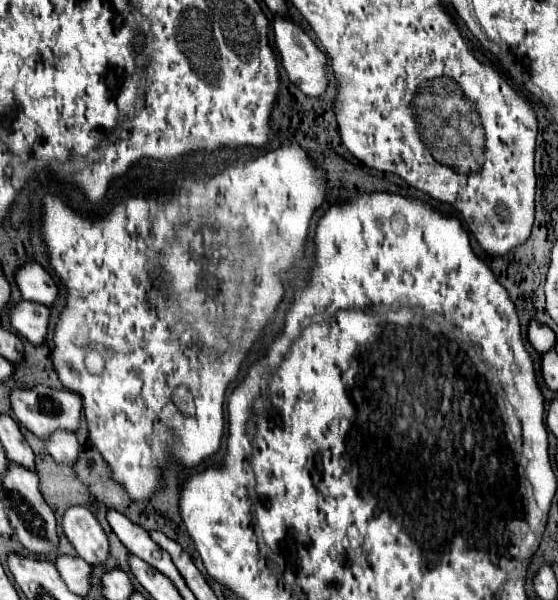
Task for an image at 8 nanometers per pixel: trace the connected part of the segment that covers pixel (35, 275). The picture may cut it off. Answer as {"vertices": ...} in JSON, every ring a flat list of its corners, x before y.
{"vertices":[[28,262,16,272,16,282,20,286,22,298,30,302,40,302,44,306,52,306,58,300,60,288,52,274,42,268,38,262]]}

